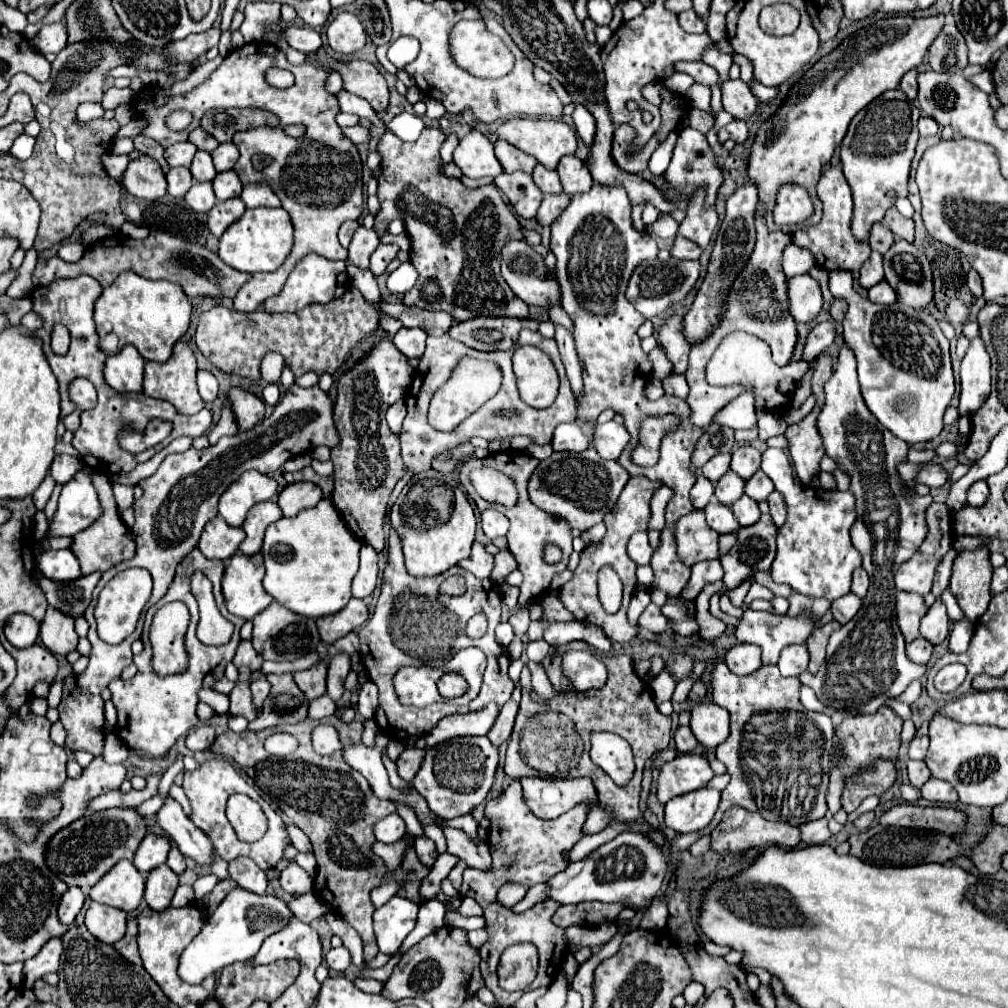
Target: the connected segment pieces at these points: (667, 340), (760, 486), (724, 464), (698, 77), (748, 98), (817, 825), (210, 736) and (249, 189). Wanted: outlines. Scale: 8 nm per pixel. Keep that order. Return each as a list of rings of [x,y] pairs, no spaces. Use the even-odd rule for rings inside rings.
[[[683,315],[667,317],[659,327],[657,335],[659,345],[665,349],[667,359],[673,365],[673,373],[685,373],[689,357],[689,341],[683,335]]]
[[[757,471],[747,483],[745,483],[745,493],[755,499],[755,501],[765,501],[771,493],[773,493],[773,481],[763,473],[763,471]]]
[[[715,455],[713,459],[709,459],[703,467],[703,475],[707,479],[711,479],[713,483],[717,483],[727,471],[729,471],[729,461],[731,461],[731,455]]]
[[[703,61],[677,63],[675,69],[677,69],[677,71],[683,71],[683,73],[689,73],[697,83],[703,83],[703,85],[707,85],[707,87],[719,85],[719,75],[717,75],[717,71],[715,71],[711,65],[703,63]],[[687,65],[689,65],[689,69],[687,69]]]
[[[741,79],[725,81],[723,87],[723,109],[733,115],[733,119],[747,119],[757,111],[759,101],[751,93],[749,85]]]
[[[827,819],[805,823],[801,827],[801,841],[805,845],[823,845],[829,837],[831,837],[831,831],[827,827]]]
[[[199,725],[199,727],[195,727],[195,729],[191,729],[189,731],[189,735],[187,735],[187,739],[185,739],[185,747],[189,749],[189,751],[205,751],[207,747],[211,747],[213,745],[213,741],[215,741],[215,731],[213,731],[213,727],[209,727],[209,725]]]
[[[253,183],[253,185],[245,185],[241,199],[247,203],[247,207],[255,209],[255,207],[279,207],[281,201],[279,197],[271,191],[271,187],[267,183]]]

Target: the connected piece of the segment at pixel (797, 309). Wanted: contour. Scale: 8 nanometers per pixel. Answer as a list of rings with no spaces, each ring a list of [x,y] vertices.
[[[811,275],[791,277],[789,303],[791,303],[791,315],[795,315],[797,323],[811,323],[823,307],[819,281],[813,279]]]

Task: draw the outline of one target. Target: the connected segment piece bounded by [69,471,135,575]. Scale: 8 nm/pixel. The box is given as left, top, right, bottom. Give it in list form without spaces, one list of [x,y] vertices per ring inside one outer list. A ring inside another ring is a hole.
[[[93,471],[91,473],[91,479],[93,479],[93,485],[97,489],[97,495],[99,495],[99,503],[101,503],[101,517],[89,525],[85,531],[79,531],[75,537],[73,537],[73,543],[71,543],[71,551],[73,555],[79,559],[79,565],[81,565],[81,573],[83,575],[89,575],[93,571],[107,571],[111,567],[115,567],[117,563],[121,561],[127,561],[133,557],[133,551],[135,551],[135,543],[133,543],[133,533],[131,529],[121,521],[119,513],[117,513],[117,503],[115,503],[115,497],[113,497],[113,489],[111,489],[111,481],[107,475],[103,473],[97,473]]]

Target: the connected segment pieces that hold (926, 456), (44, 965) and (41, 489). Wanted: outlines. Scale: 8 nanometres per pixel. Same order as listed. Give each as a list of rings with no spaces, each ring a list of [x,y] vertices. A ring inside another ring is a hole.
[[[910,446],[908,454],[907,454],[907,461],[914,463],[914,464],[920,464],[923,462],[930,461],[934,457],[936,457],[936,453],[934,450],[918,451],[914,449],[912,446]]]
[[[51,939],[49,943],[45,943],[45,947],[35,957],[25,961],[23,985],[31,989],[33,983],[37,979],[41,979],[43,975],[57,973],[59,971],[59,957],[61,957],[61,939]]]
[[[47,471],[43,483],[41,483],[41,485],[37,487],[37,491],[33,493],[33,499],[35,499],[37,509],[43,509],[43,507],[45,507],[45,503],[49,501],[49,497],[51,497],[51,493],[53,493],[53,487],[55,487],[55,479],[53,479],[53,477],[49,475],[49,471]]]

